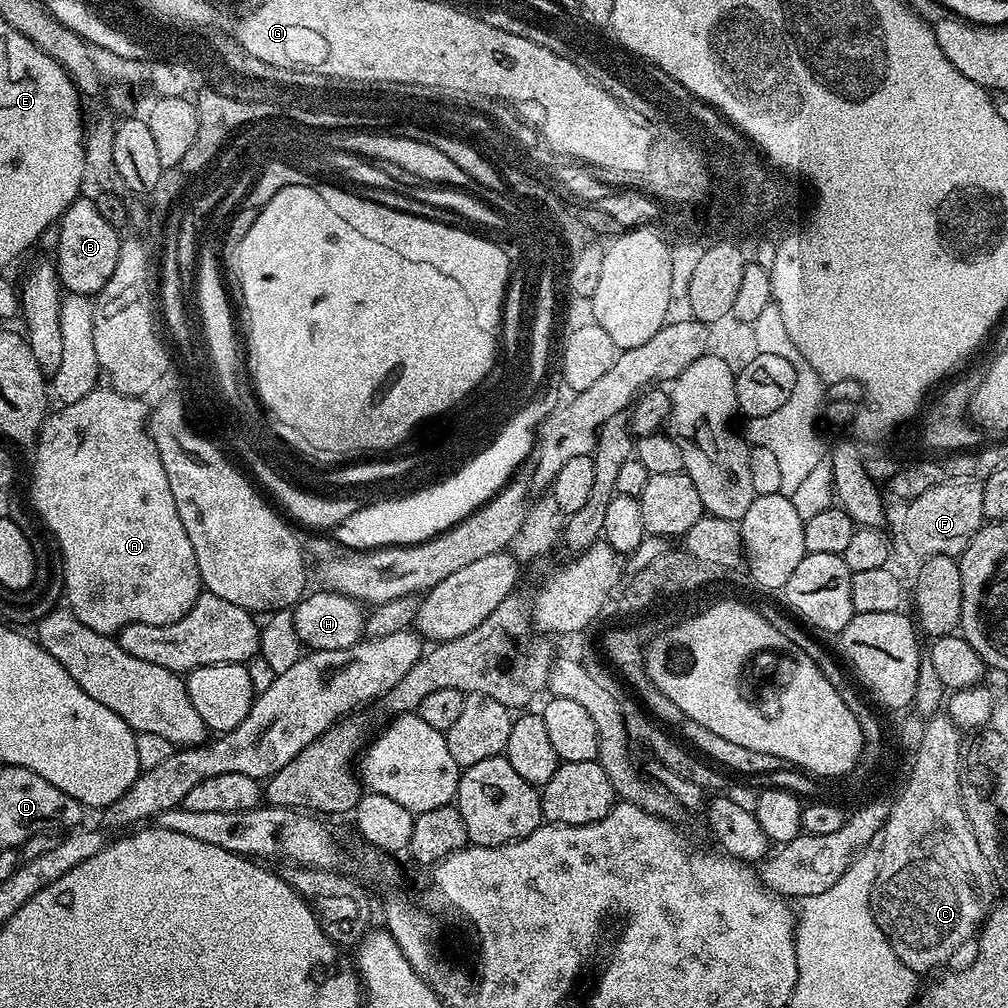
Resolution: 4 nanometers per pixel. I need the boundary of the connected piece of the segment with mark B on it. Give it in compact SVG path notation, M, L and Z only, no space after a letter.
M78 198L68 207L58 221L60 237L56 240L56 260L54 267L60 283L68 292L95 297L97 292L110 282L114 266L118 266L118 250L121 233L102 214L98 214L95 199Z

